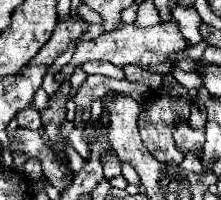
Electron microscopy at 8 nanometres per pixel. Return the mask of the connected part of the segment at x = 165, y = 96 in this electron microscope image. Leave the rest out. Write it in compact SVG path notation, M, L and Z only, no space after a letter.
M172 73L164 75L162 85L156 89L156 95L150 95L150 99L146 99L144 103L140 103L142 111L138 115L138 131L140 137L146 145L146 149L164 163L182 163L184 161L184 153L178 151L178 145L174 143L174 127L182 121L188 121L190 117L190 109L194 105L194 99L188 95L188 89L182 87Z

